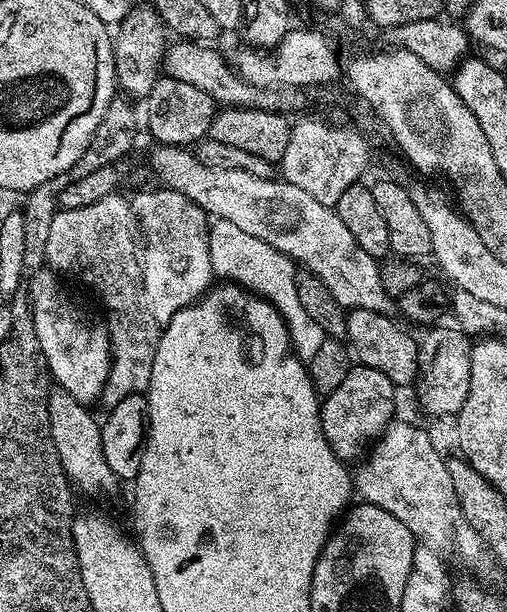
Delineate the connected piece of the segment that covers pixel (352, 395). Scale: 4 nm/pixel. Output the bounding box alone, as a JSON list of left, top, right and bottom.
[319,364,396,459]

